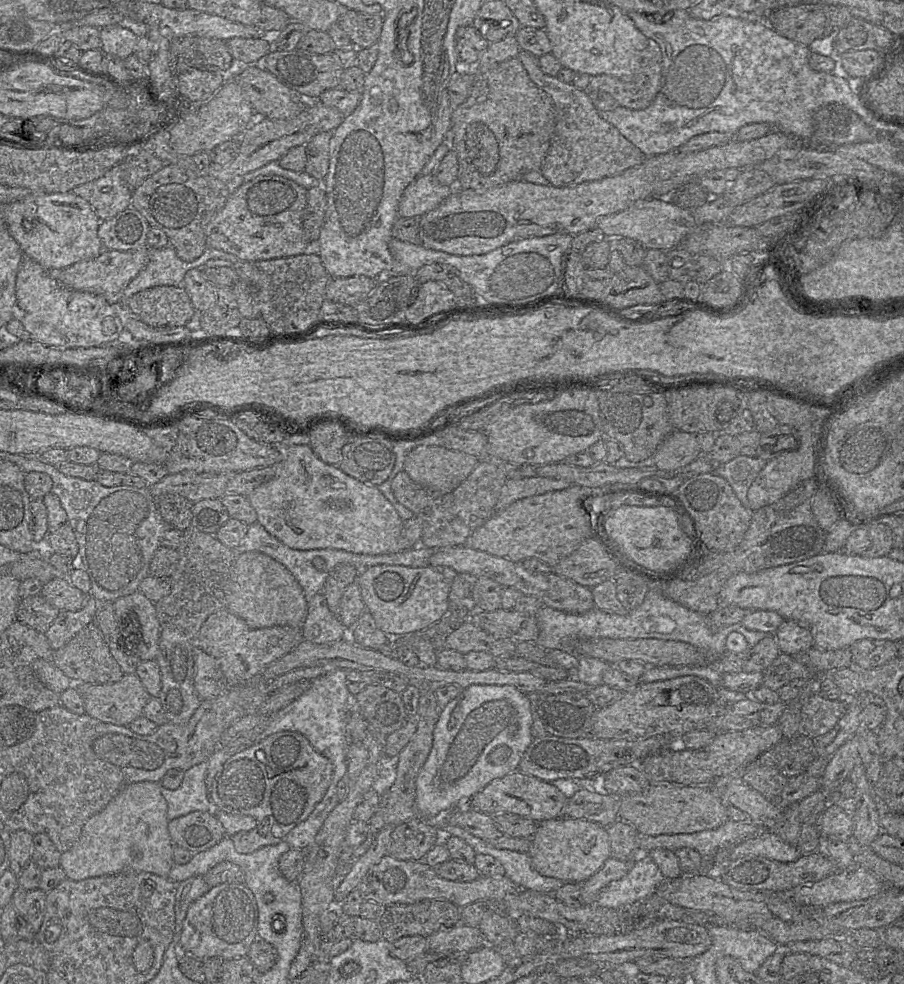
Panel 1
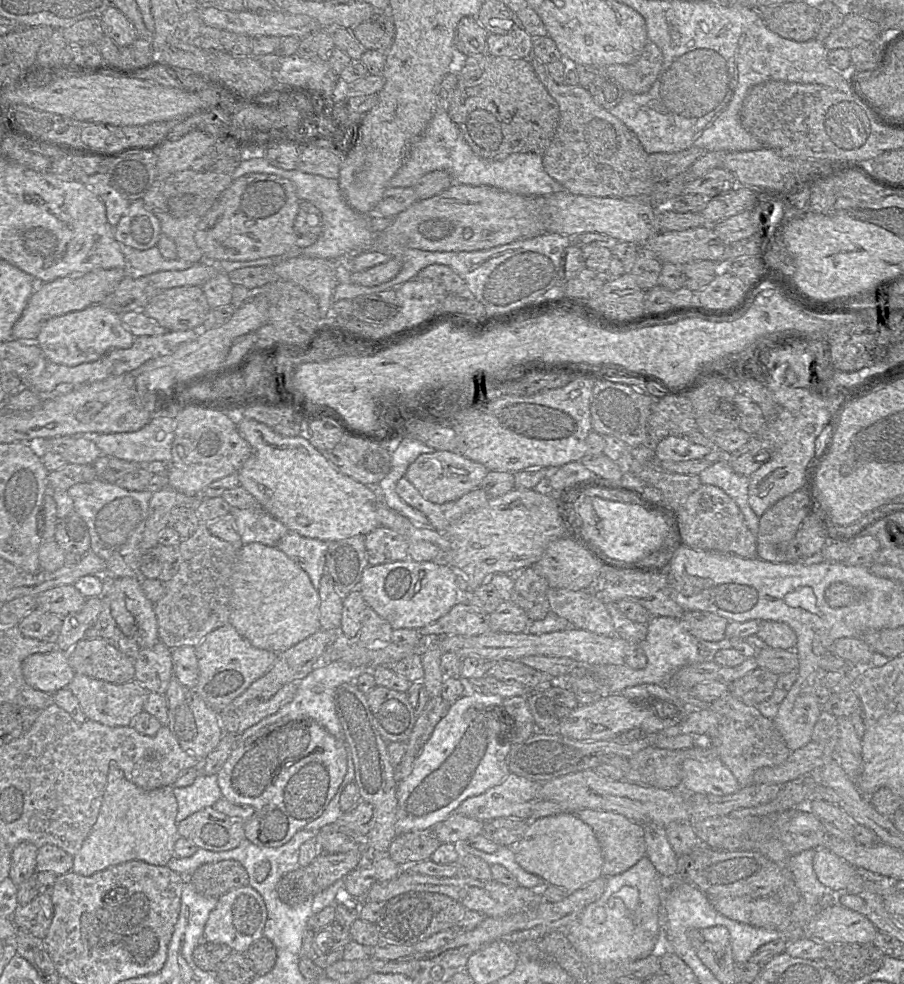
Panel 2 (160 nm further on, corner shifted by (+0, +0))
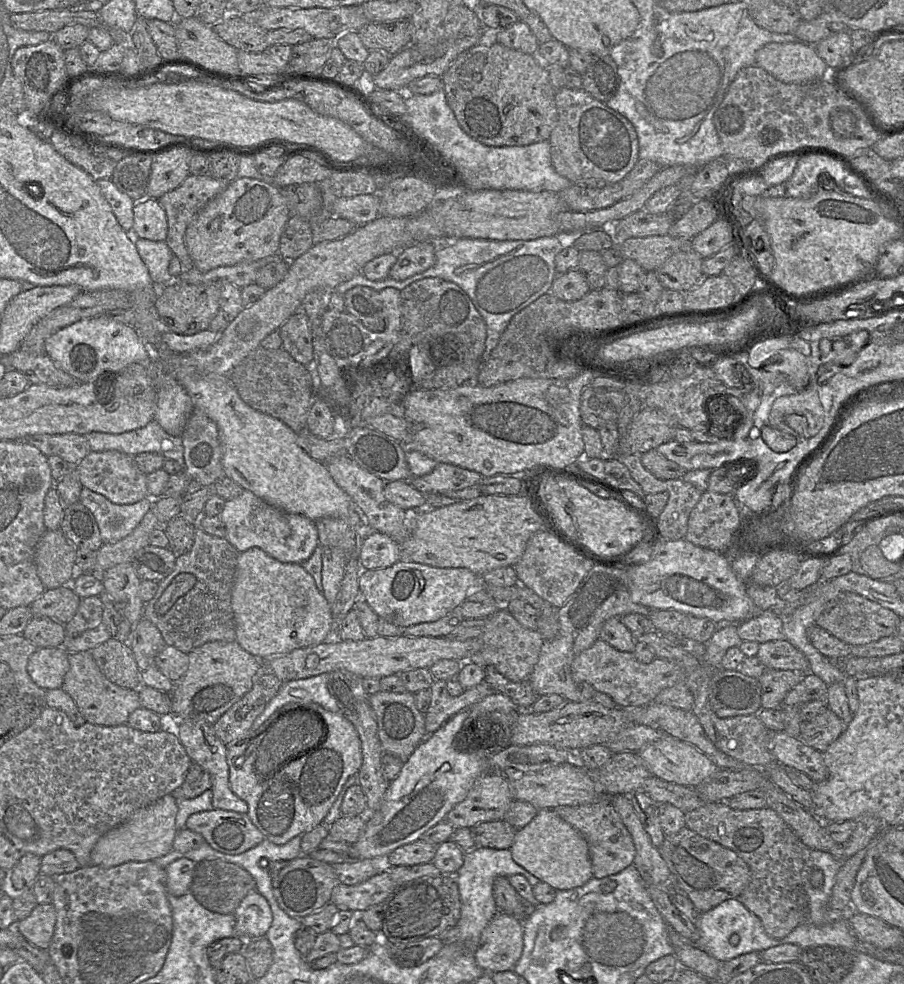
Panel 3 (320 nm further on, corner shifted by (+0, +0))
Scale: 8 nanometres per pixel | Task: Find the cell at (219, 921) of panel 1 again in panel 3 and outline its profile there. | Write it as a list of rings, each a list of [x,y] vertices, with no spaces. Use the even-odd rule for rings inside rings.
[[[252,890],[240,902],[235,913],[236,937],[262,938],[272,923],[272,911],[265,897]]]

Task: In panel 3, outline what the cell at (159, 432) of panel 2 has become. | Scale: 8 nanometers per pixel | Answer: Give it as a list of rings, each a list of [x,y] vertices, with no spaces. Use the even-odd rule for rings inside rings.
[[[155,419],[136,430],[121,434],[91,432],[86,435],[86,438],[91,451],[116,450],[130,456],[143,452],[157,453],[166,459],[175,460],[184,467],[181,436],[170,435]]]

